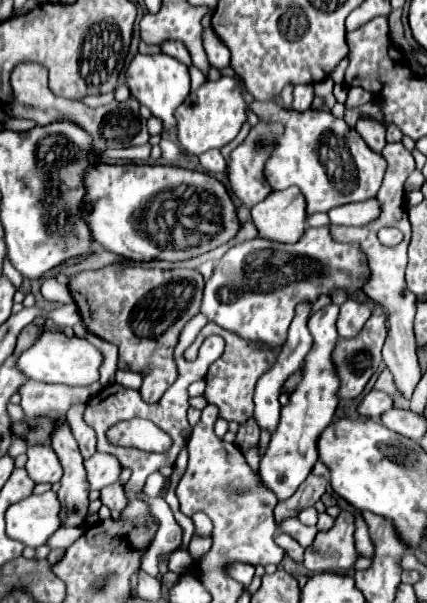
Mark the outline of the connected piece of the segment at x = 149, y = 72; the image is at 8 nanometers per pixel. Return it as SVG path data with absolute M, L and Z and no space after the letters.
M136 53L126 69L126 85L140 101L140 105L146 105L154 117L162 119L164 129L176 127L176 109L184 103L186 95L190 93L190 75L188 67L180 63L178 59L166 55L166 53L156 53L156 55L146 55L146 53Z

